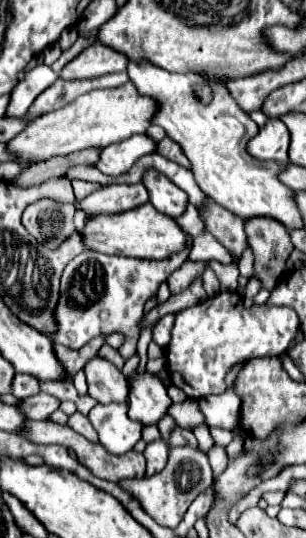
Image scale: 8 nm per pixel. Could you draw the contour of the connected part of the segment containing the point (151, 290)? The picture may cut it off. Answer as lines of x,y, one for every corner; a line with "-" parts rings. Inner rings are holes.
187,237
185,249
169,255
167,259
131,259
131,257
111,257
95,251
83,251
63,271
61,279
61,299
57,305
59,331
53,343
61,343
69,349
81,349
97,335
119,333
125,337
119,353
129,359
137,353
137,337
141,333
143,307
145,301
157,295
157,289
167,277
179,269
189,255
193,237

